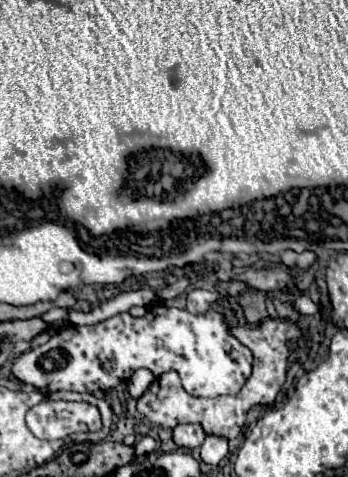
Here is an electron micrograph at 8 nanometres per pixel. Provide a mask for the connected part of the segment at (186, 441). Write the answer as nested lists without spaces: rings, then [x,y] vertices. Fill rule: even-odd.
[[[180,424],[174,428],[174,442],[182,448],[196,448],[204,442],[206,432],[200,424]]]

